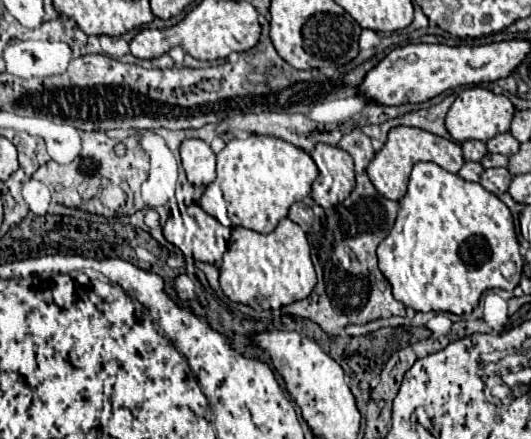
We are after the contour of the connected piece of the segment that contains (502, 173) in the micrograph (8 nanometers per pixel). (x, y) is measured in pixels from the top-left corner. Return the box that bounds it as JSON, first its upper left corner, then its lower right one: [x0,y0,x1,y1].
[481,168,511,196]

